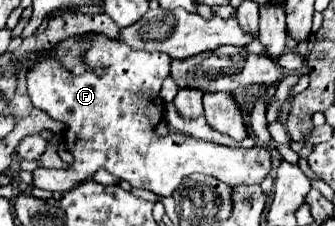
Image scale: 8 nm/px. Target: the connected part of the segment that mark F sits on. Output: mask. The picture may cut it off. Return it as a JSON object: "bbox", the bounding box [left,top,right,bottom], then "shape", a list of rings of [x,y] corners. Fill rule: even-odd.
{"bbox":[27,32,271,196],"shape":[[[93,32],[79,38],[89,40],[89,48],[85,50],[89,72],[83,76],[73,76],[59,60],[35,64],[27,72],[33,106],[65,124],[63,142],[73,154],[73,164],[67,169],[40,167],[33,171],[33,186],[49,192],[67,192],[83,180],[89,180],[99,168],[105,168],[115,178],[127,180],[133,188],[171,196],[181,180],[195,172],[217,176],[217,180],[227,186],[261,184],[269,174],[271,154],[265,148],[239,150],[215,142],[191,140],[191,136],[185,134],[173,134],[167,138],[155,134],[155,124],[159,120],[157,114],[151,114],[151,106],[162,109],[164,106],[163,100],[159,102],[159,90],[161,82],[169,76],[171,58],[167,54],[133,50],[127,44],[121,44],[121,40]],[[97,68],[103,68],[105,74],[95,74]]]}

